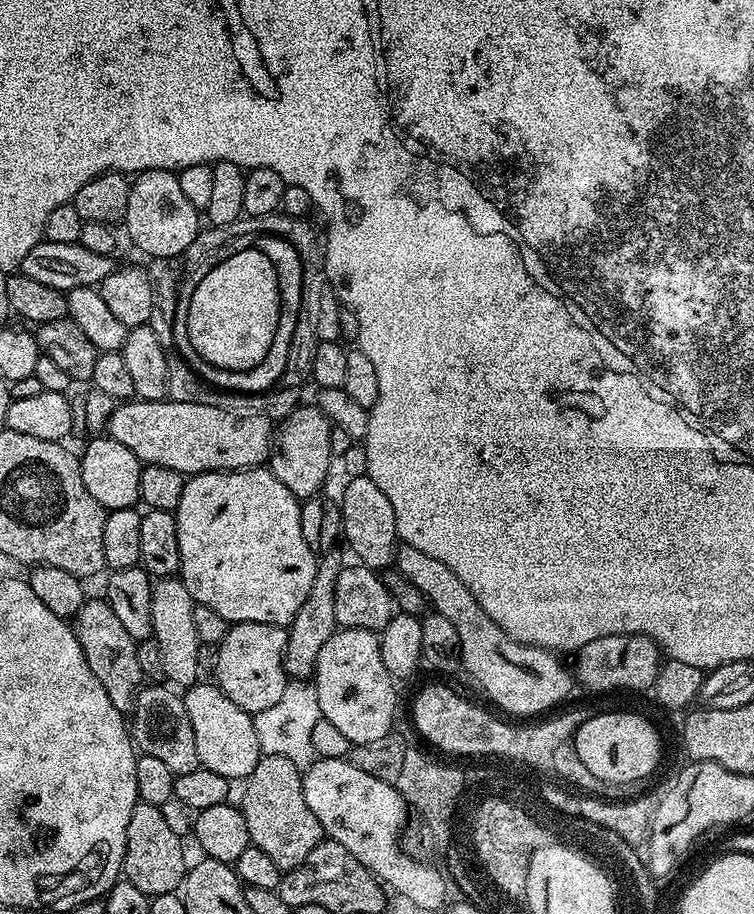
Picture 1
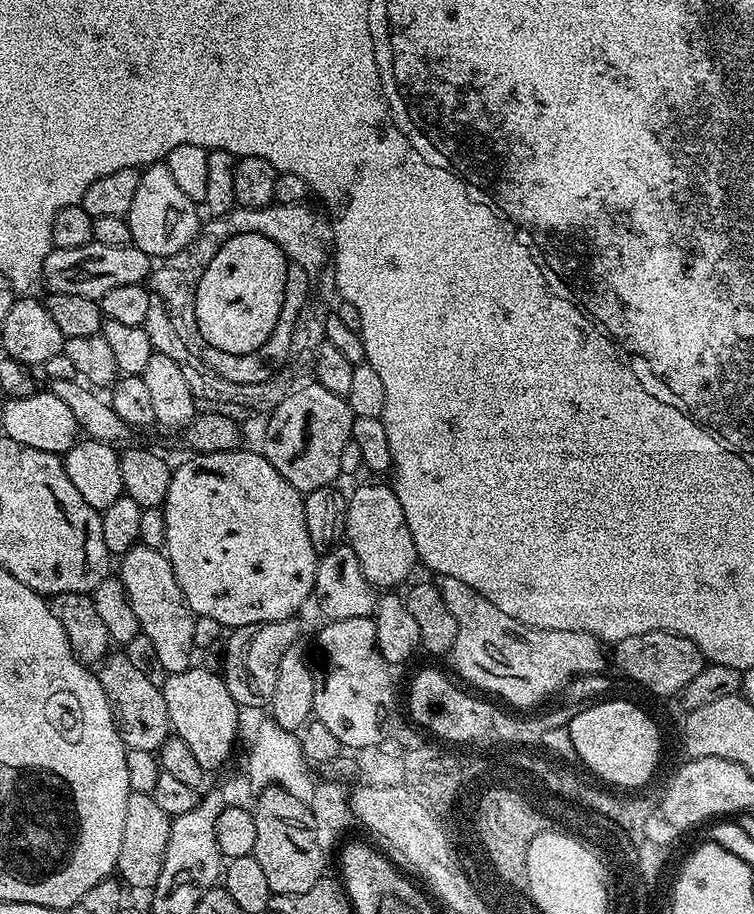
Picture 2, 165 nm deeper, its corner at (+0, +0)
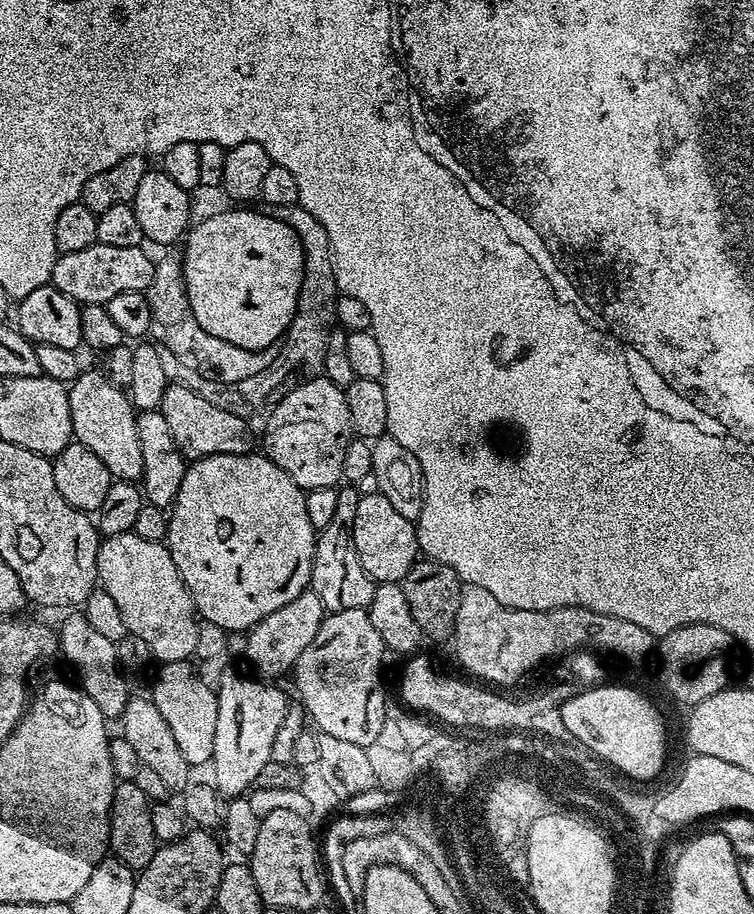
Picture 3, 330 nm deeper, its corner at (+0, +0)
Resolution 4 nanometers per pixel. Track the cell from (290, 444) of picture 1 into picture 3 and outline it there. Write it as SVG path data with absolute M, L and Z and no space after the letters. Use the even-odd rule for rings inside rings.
M308 378L305 384L292 388L272 408L268 421L264 424L263 455L273 460L300 488L336 488L342 480L342 458L346 455L346 446L353 439L350 422L350 406L346 406L344 389L334 386L334 382L323 378Z

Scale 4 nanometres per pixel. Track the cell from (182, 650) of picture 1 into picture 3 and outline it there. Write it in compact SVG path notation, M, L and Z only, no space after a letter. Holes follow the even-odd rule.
M131 531L103 537L98 550L96 579L99 587L114 598L118 611L122 613L122 622L126 622L128 627L128 635L142 638L161 665L188 660L193 655L194 641L198 638L198 613L182 582L182 574L178 574L178 566L174 566L174 558L170 558L163 543L146 542L146 538L138 538Z

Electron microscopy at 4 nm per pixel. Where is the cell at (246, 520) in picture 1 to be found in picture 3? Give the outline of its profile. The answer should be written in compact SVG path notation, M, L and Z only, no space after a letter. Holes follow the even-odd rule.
M212 454L193 459L185 467L182 486L178 486L178 494L170 506L168 517L168 539L166 547L170 558L174 558L174 566L178 566L178 574L182 574L182 582L190 594L193 606L203 619L214 622L230 632L244 632L253 628L262 618L274 614L286 602L298 598L312 582L312 563L314 562L314 550L316 549L316 537L318 530L310 522L306 514L306 492L300 488L273 460L269 460L263 454Z

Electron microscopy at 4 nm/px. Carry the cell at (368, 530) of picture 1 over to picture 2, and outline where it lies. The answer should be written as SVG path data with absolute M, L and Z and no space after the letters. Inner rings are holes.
M379 482L358 485L347 497L346 526L344 534L347 547L354 550L362 566L362 574L377 590L396 590L400 583L418 568L414 538L410 526L406 526L406 514L402 514L402 502L398 502L395 487Z

